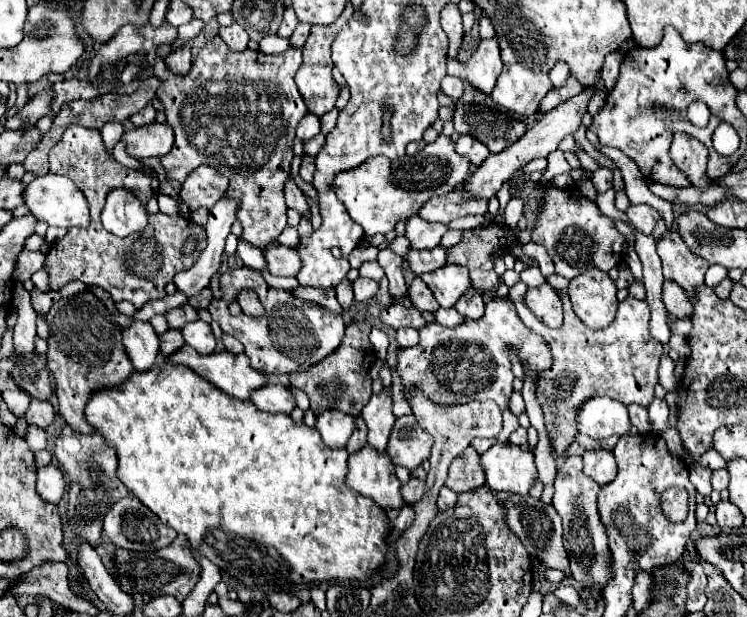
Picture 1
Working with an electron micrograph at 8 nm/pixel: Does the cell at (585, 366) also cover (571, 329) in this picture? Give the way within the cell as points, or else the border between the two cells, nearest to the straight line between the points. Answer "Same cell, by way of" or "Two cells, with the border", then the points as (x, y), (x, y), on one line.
Same cell, by way of (578, 350)

